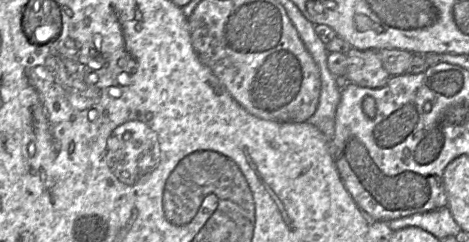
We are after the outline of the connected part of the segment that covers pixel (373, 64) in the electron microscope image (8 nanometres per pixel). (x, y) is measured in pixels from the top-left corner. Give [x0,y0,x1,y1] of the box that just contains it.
[344,47,391,88]

